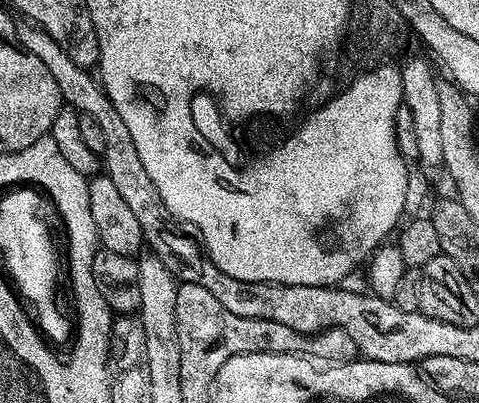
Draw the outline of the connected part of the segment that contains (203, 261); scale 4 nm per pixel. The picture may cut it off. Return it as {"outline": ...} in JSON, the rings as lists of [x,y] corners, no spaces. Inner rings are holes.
{"outline":[[[32,23],[18,24],[17,34],[21,46],[31,55],[43,59],[47,71],[55,75],[55,83],[59,83],[61,100],[78,114],[95,119],[103,131],[103,173],[115,183],[119,196],[131,207],[135,219],[139,219],[139,227],[144,244],[149,244],[152,256],[162,261],[172,271],[173,276],[181,283],[195,283],[195,287],[204,287],[211,291],[231,315],[239,315],[243,319],[259,319],[271,323],[283,323],[292,333],[316,335],[323,329],[342,329],[355,339],[358,354],[366,361],[379,363],[399,363],[407,365],[419,363],[431,355],[451,355],[457,359],[457,327],[451,323],[443,323],[439,319],[431,319],[423,312],[399,311],[392,300],[375,297],[364,291],[352,293],[340,287],[320,285],[268,285],[267,283],[251,283],[240,281],[227,271],[219,271],[215,263],[205,252],[196,229],[184,221],[178,221],[171,210],[159,199],[159,191],[155,191],[155,183],[151,183],[143,162],[139,160],[139,150],[131,140],[131,131],[127,131],[127,123],[123,123],[119,111],[105,94],[98,78],[93,77],[88,68],[77,65],[47,35]]]}

